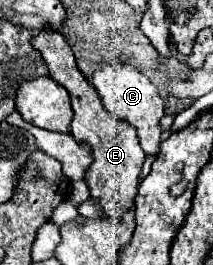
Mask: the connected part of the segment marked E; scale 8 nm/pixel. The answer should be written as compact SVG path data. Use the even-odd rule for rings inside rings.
M46 26L42 32L38 30L38 34L32 38L32 46L42 54L44 64L50 70L50 78L54 78L58 84L62 84L70 92L72 110L74 110L70 132L80 142L86 142L92 146L94 162L90 164L90 168L86 172L86 182L88 182L92 198L96 198L100 202L104 216L108 216L112 220L120 220L122 214L134 202L136 184L138 184L136 178L140 174L140 168L142 168L142 162L146 156L134 128L126 120L114 120L110 116L110 112L102 104L102 98L96 92L96 88L84 78L84 74L76 66L74 52L72 52L68 40L64 38L64 34Z

